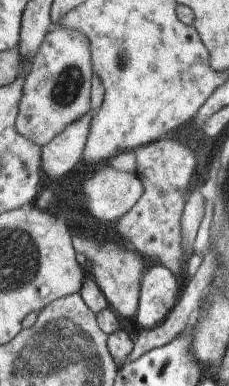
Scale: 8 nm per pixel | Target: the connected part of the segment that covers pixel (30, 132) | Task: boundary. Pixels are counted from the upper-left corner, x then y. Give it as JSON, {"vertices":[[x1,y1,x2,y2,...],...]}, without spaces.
{"vertices":[[65,28,47,33,35,53,32,69,25,75,16,131,40,147,49,144,71,123,92,112,93,74,91,45,84,34]]}

